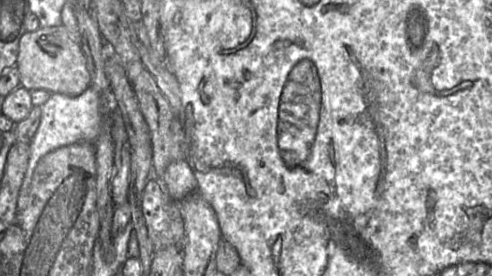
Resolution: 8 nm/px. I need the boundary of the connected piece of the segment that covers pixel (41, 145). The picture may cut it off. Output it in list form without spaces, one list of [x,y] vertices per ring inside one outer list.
[[[90,86],[81,95],[70,97],[60,93],[52,93],[42,106],[41,121],[38,130],[30,143],[30,157],[27,171],[20,188],[17,213],[23,211],[28,202],[33,173],[40,159],[58,148],[80,142],[94,142],[102,132],[101,115],[102,97]]]

